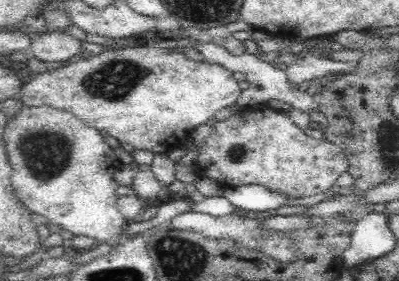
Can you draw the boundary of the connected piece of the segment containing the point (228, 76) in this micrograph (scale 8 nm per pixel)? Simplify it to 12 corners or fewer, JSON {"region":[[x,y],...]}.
{"region":[[175,48],[82,52],[25,104],[167,155],[243,93]]}

